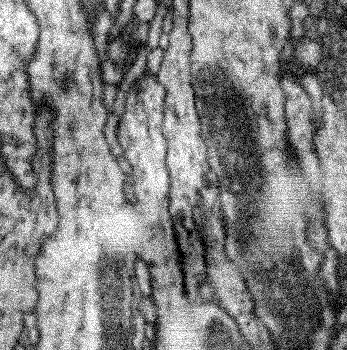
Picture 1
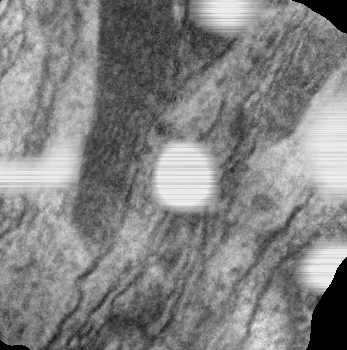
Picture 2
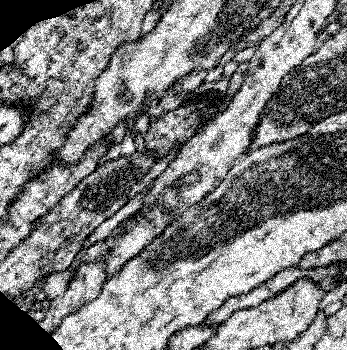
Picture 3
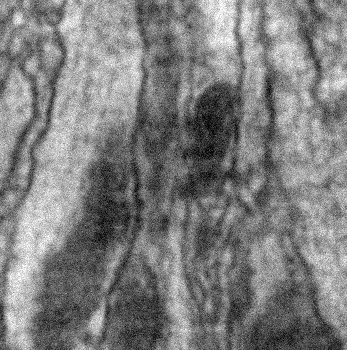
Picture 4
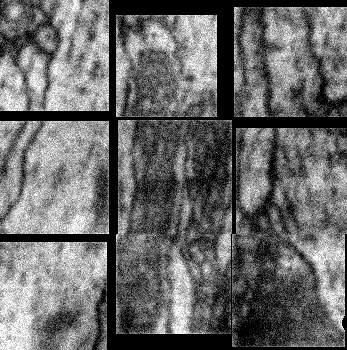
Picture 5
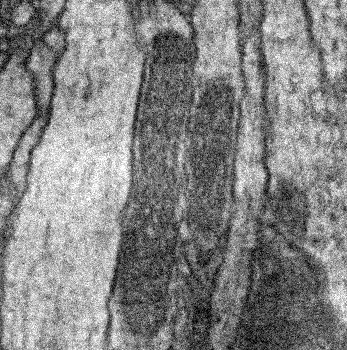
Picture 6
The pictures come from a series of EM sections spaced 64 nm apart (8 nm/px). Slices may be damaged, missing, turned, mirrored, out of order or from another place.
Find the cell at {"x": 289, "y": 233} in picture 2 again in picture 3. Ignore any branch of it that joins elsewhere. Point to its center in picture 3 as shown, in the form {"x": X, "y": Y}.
{"x": 57, "y": 59}

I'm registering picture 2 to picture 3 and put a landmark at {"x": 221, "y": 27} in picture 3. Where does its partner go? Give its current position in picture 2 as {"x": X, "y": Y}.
{"x": 302, "y": 90}

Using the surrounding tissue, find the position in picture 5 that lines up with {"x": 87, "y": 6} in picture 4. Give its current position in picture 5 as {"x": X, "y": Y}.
{"x": 80, "y": 0}

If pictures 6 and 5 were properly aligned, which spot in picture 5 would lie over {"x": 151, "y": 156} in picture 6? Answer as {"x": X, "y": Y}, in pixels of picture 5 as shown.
{"x": 153, "y": 159}

